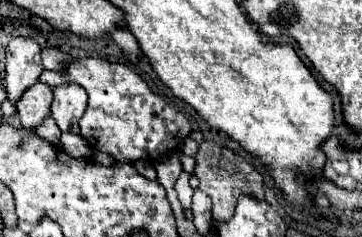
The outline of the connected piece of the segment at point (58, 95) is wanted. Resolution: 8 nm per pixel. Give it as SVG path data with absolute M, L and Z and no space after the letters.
M61 84L53 88L51 114L63 132L79 134L79 118L87 108L87 92L79 84Z

